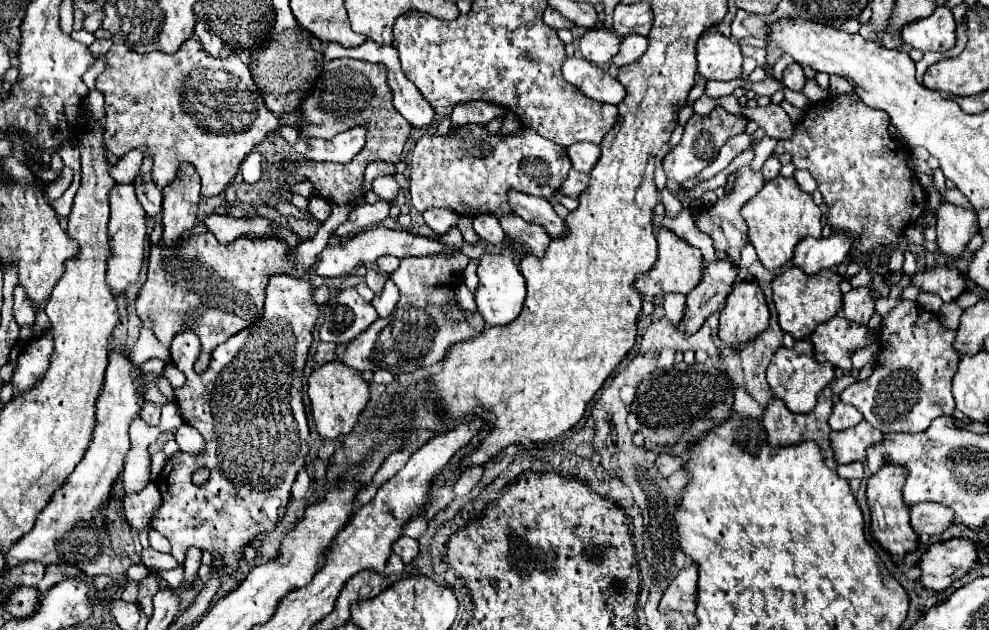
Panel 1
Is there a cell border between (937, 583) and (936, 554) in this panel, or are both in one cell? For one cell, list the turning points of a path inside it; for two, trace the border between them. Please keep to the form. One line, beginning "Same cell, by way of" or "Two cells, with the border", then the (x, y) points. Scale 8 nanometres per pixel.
Same cell, by way of (938, 582)

